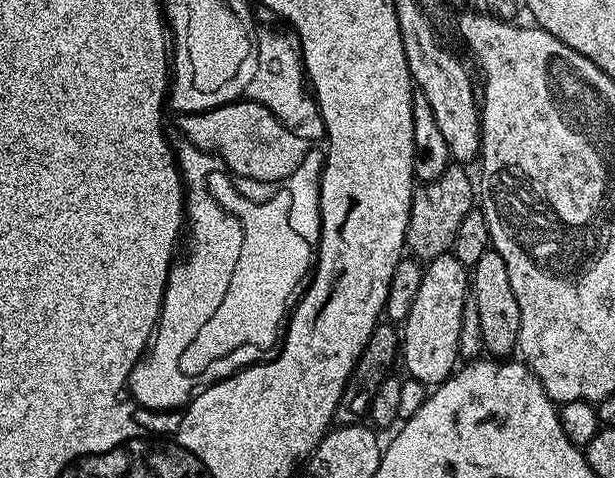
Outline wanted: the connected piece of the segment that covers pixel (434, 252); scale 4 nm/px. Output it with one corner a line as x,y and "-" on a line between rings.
450,163
440,178
419,183
414,189
414,201
410,203
410,217
406,227
406,248
411,257
429,262
437,256
445,256
454,247
457,231
464,216
476,204
476,184
470,181
463,165

